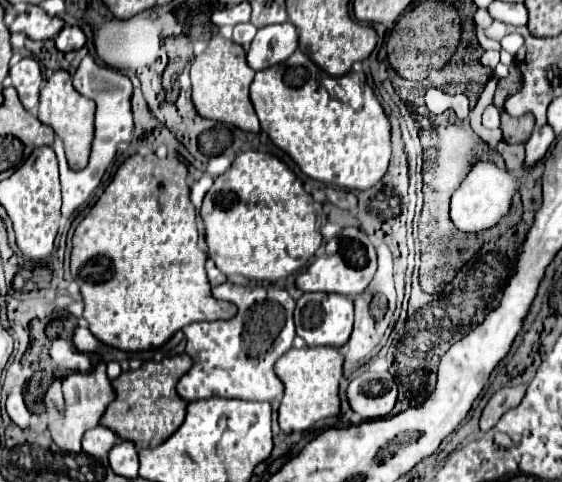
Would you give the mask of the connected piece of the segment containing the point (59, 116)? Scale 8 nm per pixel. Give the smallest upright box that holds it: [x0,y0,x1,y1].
[38,70,96,170]

